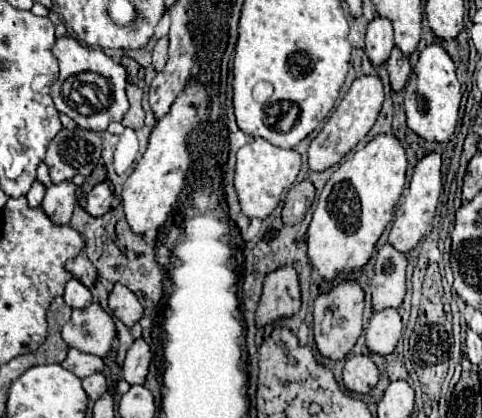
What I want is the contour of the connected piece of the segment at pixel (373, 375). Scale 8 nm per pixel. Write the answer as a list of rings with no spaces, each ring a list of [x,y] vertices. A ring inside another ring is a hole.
[[[353,354],[345,360],[343,368],[343,384],[351,392],[369,394],[379,380],[379,370],[369,356]]]

